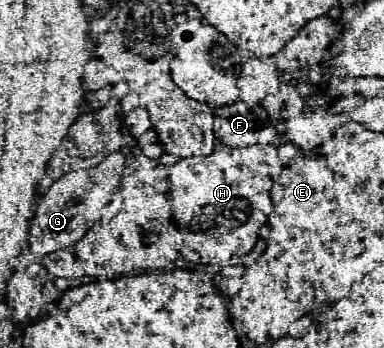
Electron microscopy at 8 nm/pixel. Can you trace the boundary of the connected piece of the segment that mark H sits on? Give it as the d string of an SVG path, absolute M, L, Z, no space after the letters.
M253 144L245 148L217 146L213 154L203 158L177 160L169 178L173 180L173 202L179 214L179 228L185 234L183 256L195 262L195 252L207 264L223 268L235 264L253 248L259 226L271 212L269 188L273 186L281 166L273 144Z

